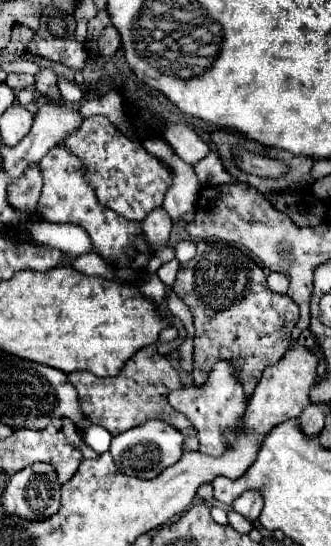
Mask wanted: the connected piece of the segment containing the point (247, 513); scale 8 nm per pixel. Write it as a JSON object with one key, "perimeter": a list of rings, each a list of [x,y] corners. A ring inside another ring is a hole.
{"perimeter":[[[245,491],[243,495],[239,495],[239,497],[231,503],[231,507],[233,507],[237,513],[241,513],[245,519],[257,521],[257,517],[259,517],[259,513],[261,513],[261,509],[263,509],[263,499],[261,499],[261,495],[259,495],[257,491]]]}

